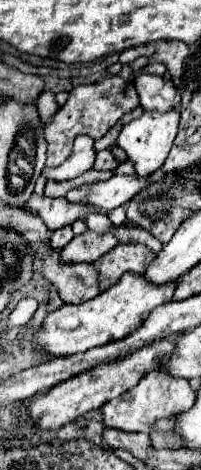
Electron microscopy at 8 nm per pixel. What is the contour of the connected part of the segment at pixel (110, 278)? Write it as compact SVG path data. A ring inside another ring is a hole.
M118 244L102 258L94 262L98 268L98 286L100 290L108 290L114 286L122 274L142 274L146 266L154 260L154 252L142 244Z

